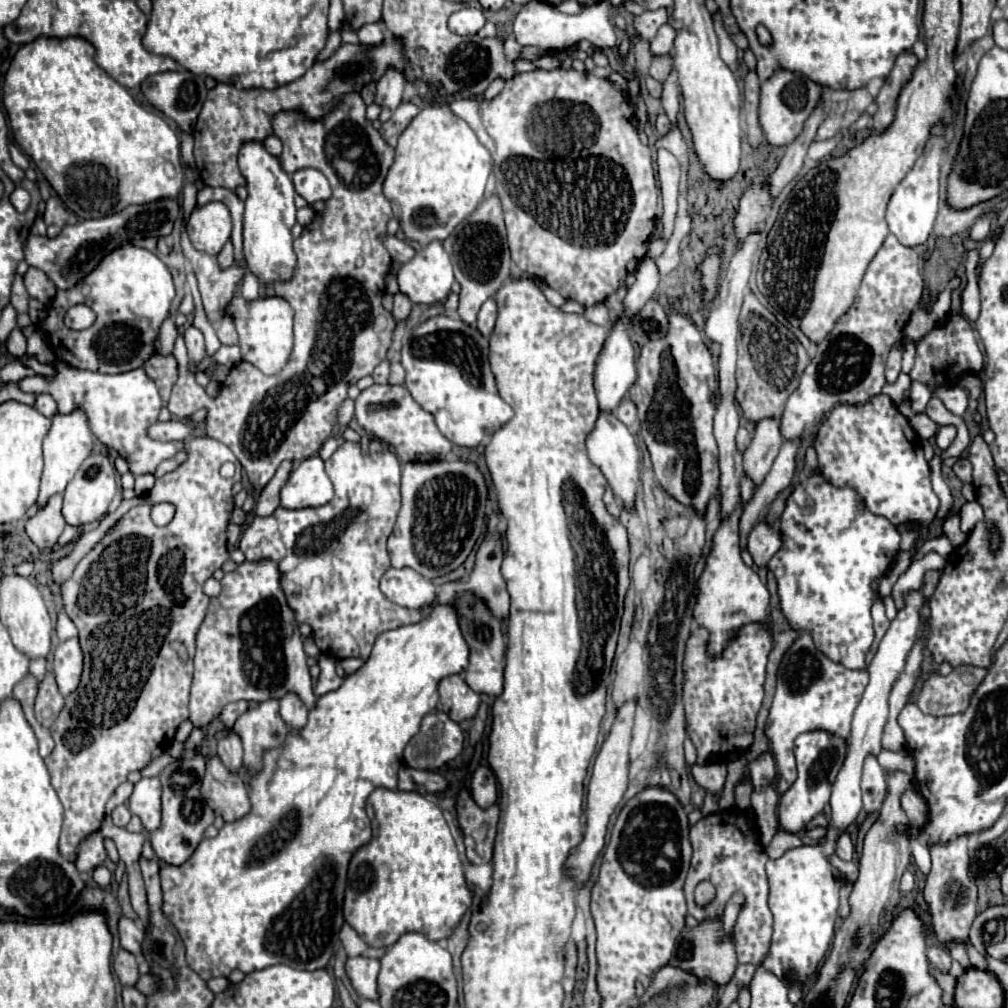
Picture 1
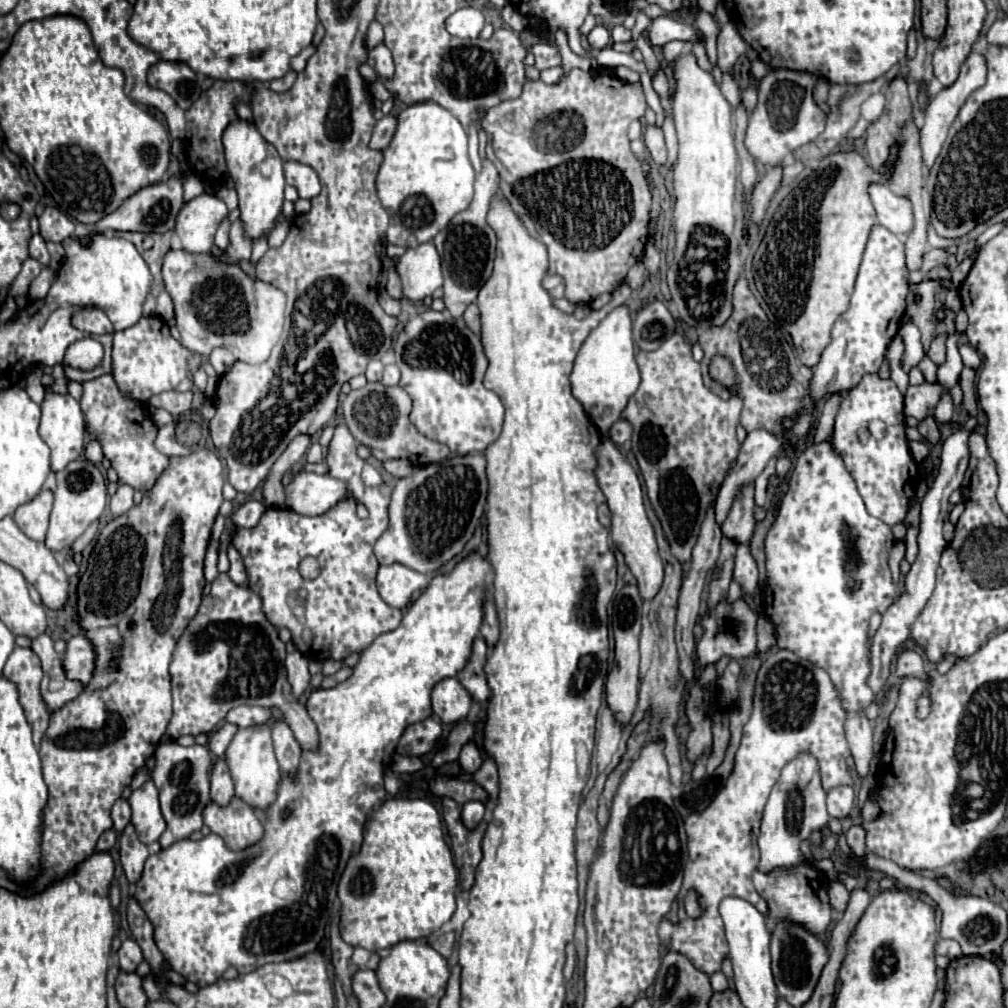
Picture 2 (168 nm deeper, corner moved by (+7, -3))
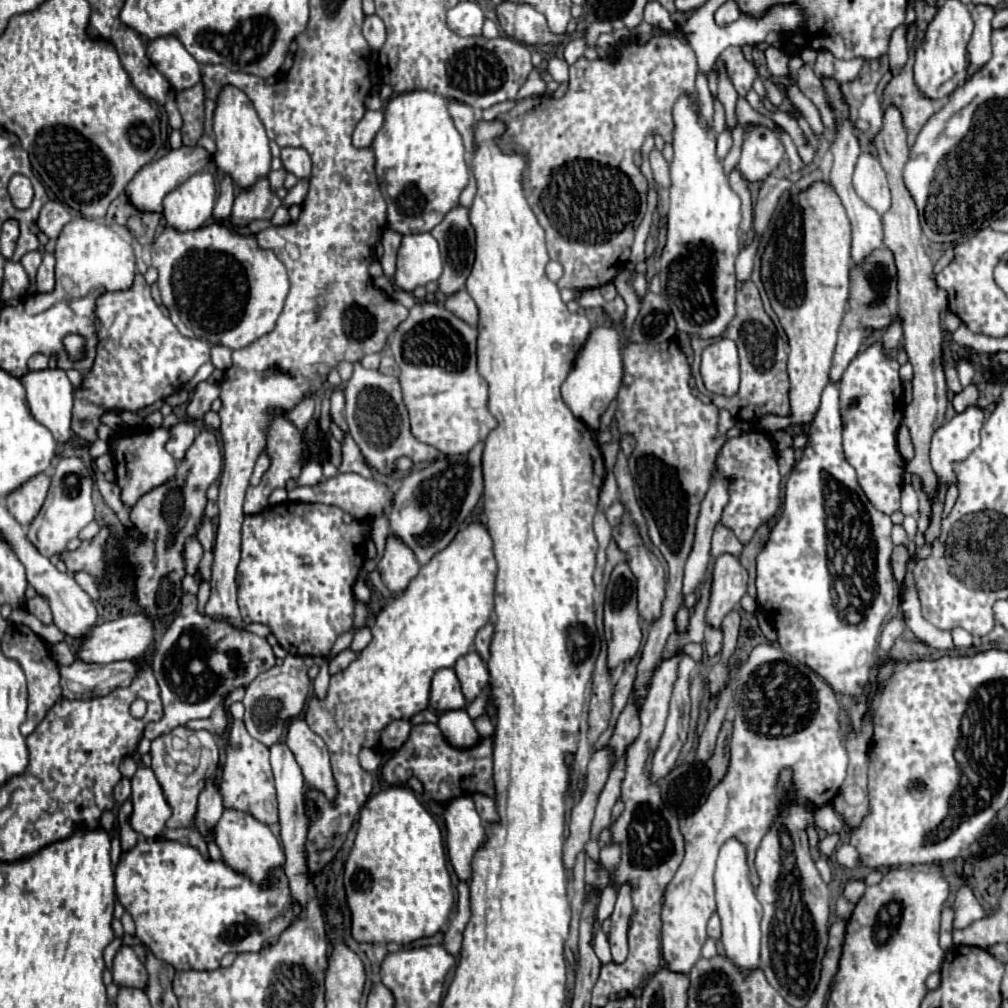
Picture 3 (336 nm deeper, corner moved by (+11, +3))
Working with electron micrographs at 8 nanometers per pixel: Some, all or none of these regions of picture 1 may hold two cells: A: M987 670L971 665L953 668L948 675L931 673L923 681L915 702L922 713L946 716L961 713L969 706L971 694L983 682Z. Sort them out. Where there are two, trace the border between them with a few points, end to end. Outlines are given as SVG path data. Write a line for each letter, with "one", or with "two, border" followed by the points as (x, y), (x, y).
A: one

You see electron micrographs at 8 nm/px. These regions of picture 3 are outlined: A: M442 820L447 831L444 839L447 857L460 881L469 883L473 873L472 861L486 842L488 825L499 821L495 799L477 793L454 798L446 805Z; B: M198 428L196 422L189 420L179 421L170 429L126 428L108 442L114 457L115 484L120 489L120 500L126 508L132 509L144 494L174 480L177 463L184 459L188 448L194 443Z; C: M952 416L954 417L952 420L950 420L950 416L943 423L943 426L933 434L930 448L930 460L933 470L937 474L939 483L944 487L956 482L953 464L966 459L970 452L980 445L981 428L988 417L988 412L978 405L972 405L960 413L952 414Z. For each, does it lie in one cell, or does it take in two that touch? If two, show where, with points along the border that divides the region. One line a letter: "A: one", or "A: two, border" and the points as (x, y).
A: two, border (471, 795), (477, 814), (487, 826)
B: two, border (169, 429), (170, 437), (165, 444), (165, 449), (177, 462)
C: one

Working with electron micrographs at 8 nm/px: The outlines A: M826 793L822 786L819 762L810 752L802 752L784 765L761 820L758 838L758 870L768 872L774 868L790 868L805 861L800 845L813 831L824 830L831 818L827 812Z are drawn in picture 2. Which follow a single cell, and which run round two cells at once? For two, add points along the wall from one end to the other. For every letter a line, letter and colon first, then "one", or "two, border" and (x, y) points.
A: one

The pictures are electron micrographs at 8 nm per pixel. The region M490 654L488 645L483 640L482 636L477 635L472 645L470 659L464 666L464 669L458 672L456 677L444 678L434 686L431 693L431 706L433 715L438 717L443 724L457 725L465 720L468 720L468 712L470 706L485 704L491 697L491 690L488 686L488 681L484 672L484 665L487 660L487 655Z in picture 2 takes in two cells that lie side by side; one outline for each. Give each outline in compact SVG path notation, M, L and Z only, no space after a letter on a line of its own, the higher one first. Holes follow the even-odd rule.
M477 635L472 645L470 659L464 669L460 670L456 675L456 679L470 693L470 697L472 697L476 705L487 703L491 697L491 690L484 672L488 654L490 654L488 645L482 636Z
M456 677L444 678L434 686L431 693L433 715L443 724L457 725L468 720L470 706L475 706L470 693Z

